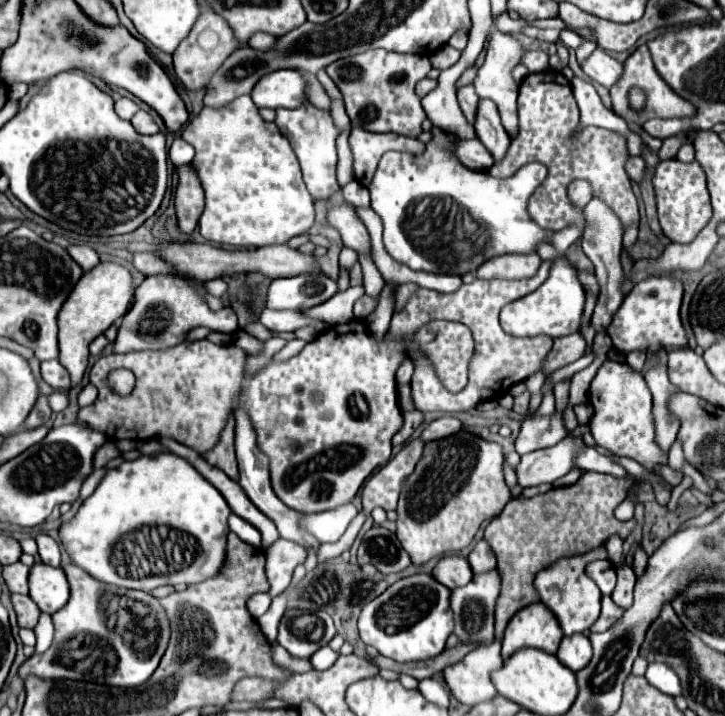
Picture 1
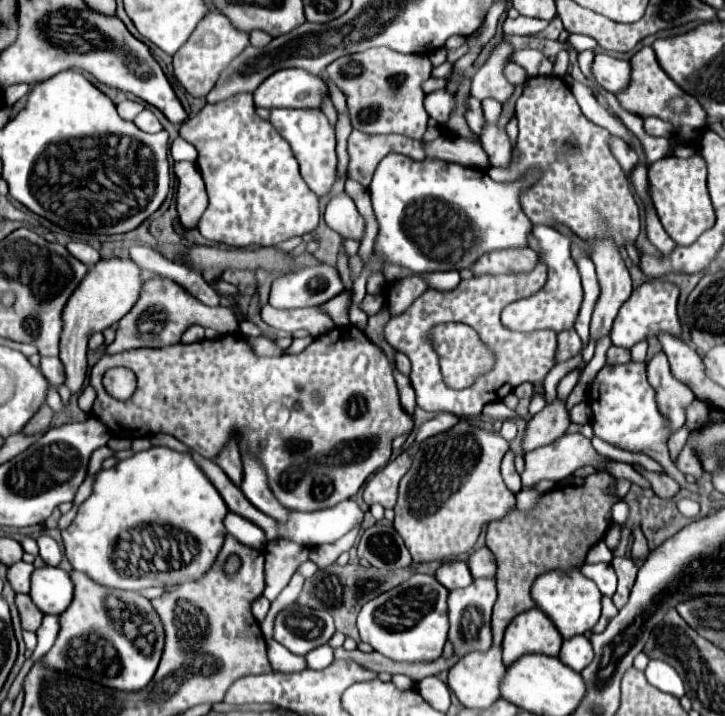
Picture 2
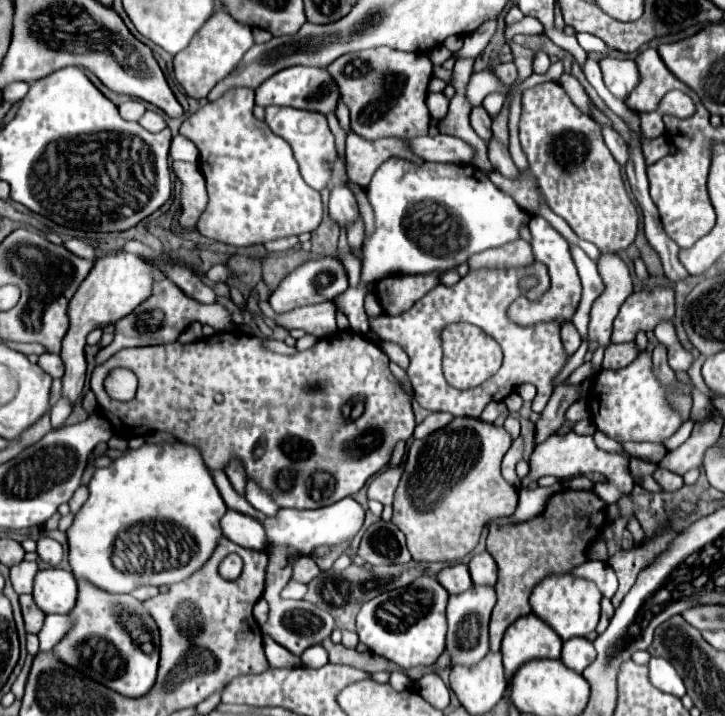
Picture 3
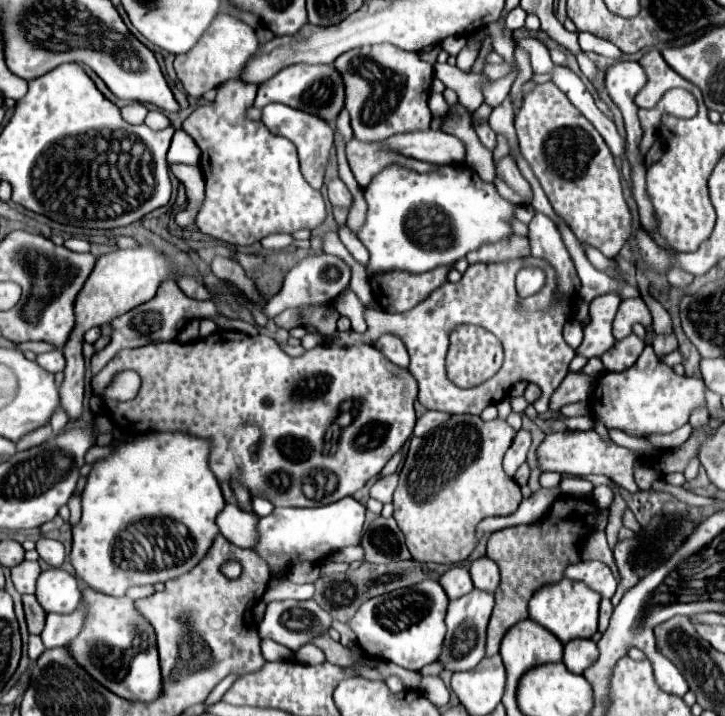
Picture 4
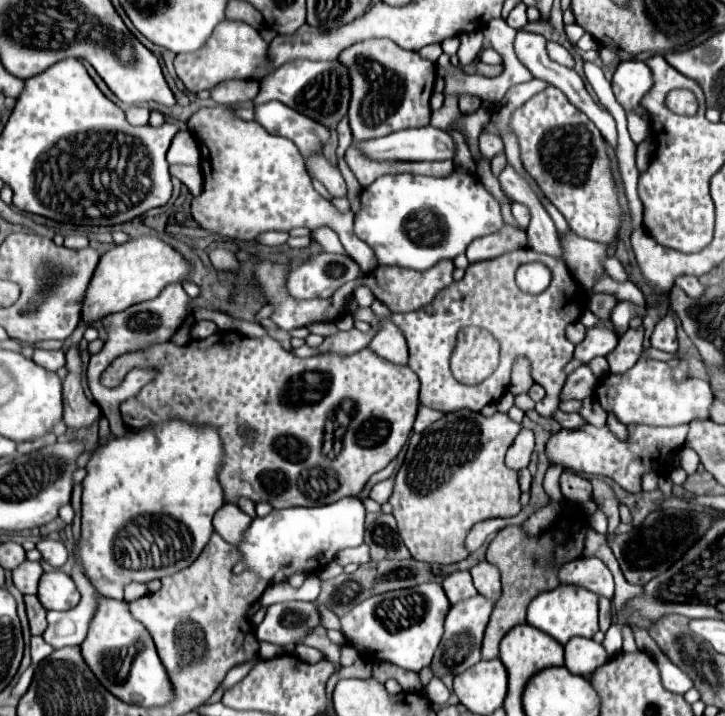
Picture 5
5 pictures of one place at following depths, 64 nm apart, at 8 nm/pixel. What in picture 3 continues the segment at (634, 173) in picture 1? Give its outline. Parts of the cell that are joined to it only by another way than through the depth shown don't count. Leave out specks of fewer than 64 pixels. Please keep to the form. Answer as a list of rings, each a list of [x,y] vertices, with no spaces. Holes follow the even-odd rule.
[[[600,124],[600,128],[602,128],[604,142],[606,142],[606,146],[610,148],[612,156],[616,158],[616,162],[618,162],[620,166],[624,166],[626,160],[628,160],[628,146],[626,146],[626,140],[624,140],[610,124]]]

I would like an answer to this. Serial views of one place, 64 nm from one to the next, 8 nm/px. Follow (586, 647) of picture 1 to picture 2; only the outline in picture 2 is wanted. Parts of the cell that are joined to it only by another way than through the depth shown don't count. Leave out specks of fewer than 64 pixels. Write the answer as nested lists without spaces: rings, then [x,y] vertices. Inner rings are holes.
[[[574,636],[562,642],[562,650],[558,656],[568,668],[582,672],[594,658],[594,650],[592,644],[586,636]]]

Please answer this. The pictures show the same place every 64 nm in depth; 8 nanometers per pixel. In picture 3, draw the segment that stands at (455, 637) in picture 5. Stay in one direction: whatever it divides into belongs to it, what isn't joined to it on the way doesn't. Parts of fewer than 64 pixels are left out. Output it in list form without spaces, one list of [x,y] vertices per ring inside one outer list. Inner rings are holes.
[[[472,586],[470,590],[450,596],[448,600],[448,636],[446,650],[450,654],[450,666],[474,666],[488,654],[488,622],[490,612],[496,604],[496,594],[492,586]]]

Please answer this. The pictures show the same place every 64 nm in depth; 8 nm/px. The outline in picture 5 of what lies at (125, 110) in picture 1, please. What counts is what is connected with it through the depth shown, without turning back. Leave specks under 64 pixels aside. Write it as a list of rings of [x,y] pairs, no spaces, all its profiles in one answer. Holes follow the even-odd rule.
[[[132,106],[126,110],[126,118],[130,124],[134,126],[146,126],[148,124],[148,116],[150,116],[150,110],[148,108],[138,108],[138,106]]]

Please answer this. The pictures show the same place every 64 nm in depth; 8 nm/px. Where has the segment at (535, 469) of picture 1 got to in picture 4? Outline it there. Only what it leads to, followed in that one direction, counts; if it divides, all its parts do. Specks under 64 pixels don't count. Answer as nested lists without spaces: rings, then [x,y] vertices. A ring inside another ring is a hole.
[[[596,430],[586,432],[552,432],[544,438],[544,442],[538,448],[538,460],[542,472],[560,472],[560,474],[572,474],[572,476],[588,476],[588,474],[604,474],[614,484],[626,488],[628,492],[638,492],[638,484],[634,480],[634,468],[640,460],[640,454],[614,444],[612,440],[604,440]],[[608,486],[594,488],[592,499],[599,509],[607,509],[613,500],[613,493]]]

